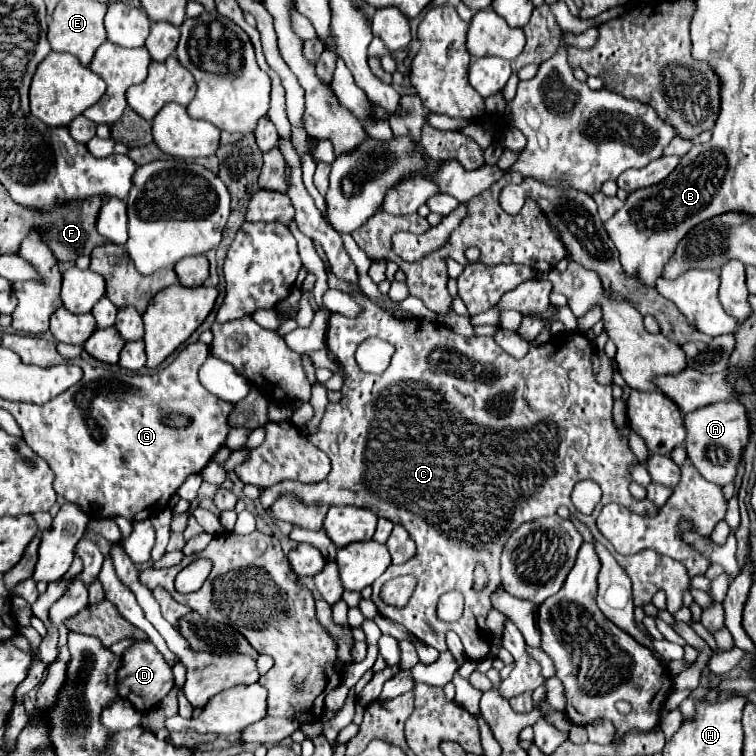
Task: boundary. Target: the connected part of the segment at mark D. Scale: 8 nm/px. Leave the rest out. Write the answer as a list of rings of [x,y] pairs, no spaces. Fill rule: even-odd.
[[[151,641],[137,643],[129,647],[121,657],[121,669],[119,669],[119,695],[121,699],[131,701],[131,705],[137,711],[149,711],[159,703],[175,685],[175,677],[171,667],[165,663],[163,655],[157,651],[157,647]]]

